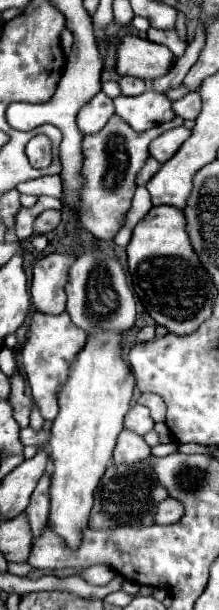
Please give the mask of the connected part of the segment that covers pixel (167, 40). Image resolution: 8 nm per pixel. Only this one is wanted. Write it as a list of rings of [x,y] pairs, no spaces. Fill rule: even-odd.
[[[149,28],[149,30],[147,30],[147,38],[149,38],[151,42],[157,42],[157,44],[167,46],[167,48],[173,52],[175,58],[181,58],[183,52],[185,52],[185,48],[187,48],[187,44],[177,38],[177,32],[175,32],[175,30],[165,32],[165,30],[157,30],[157,28]]]

